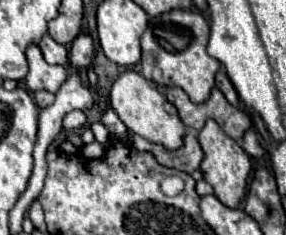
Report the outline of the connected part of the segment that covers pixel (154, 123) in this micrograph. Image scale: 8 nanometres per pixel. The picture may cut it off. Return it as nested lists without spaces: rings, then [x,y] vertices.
[[[126,69],[124,73],[120,73],[120,77],[112,83],[110,105],[116,111],[116,115],[120,117],[120,121],[128,127],[130,133],[136,133],[148,141],[160,143],[166,149],[178,149],[182,145],[182,137],[184,137],[186,129],[184,129],[174,105],[140,73],[136,73],[132,69]]]

